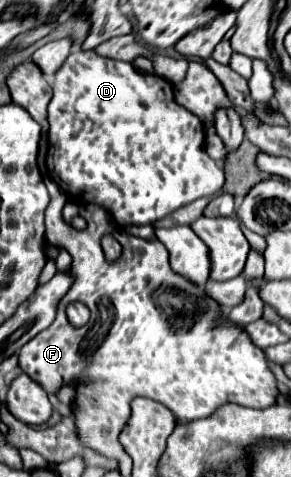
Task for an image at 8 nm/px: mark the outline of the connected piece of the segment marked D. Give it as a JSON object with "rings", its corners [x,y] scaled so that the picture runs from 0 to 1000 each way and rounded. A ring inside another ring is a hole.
{"rings":[[[254,107],[227,132],[206,140],[206,149],[192,153],[186,166],[186,199],[179,212],[165,216],[165,254],[172,254],[172,308],[165,308],[165,358],[179,379],[213,396],[213,405],[247,421],[247,426],[323,426],[337,434],[351,434],[357,442],[371,442],[392,459],[392,468],[405,476],[440,476],[440,472],[522,472],[564,455],[577,455],[591,442],[660,426],[667,417],[687,417],[701,409],[742,409],[763,400],[770,388],[770,358],[763,350],[729,338],[715,329],[715,321],[701,317],[701,258],[660,241],[646,229],[619,224],[598,212],[598,187],[577,170],[564,170],[543,157],[509,157],[509,153],[474,153],[447,132],[433,128],[399,128],[399,124],[371,124],[351,119],[323,107]]]}

